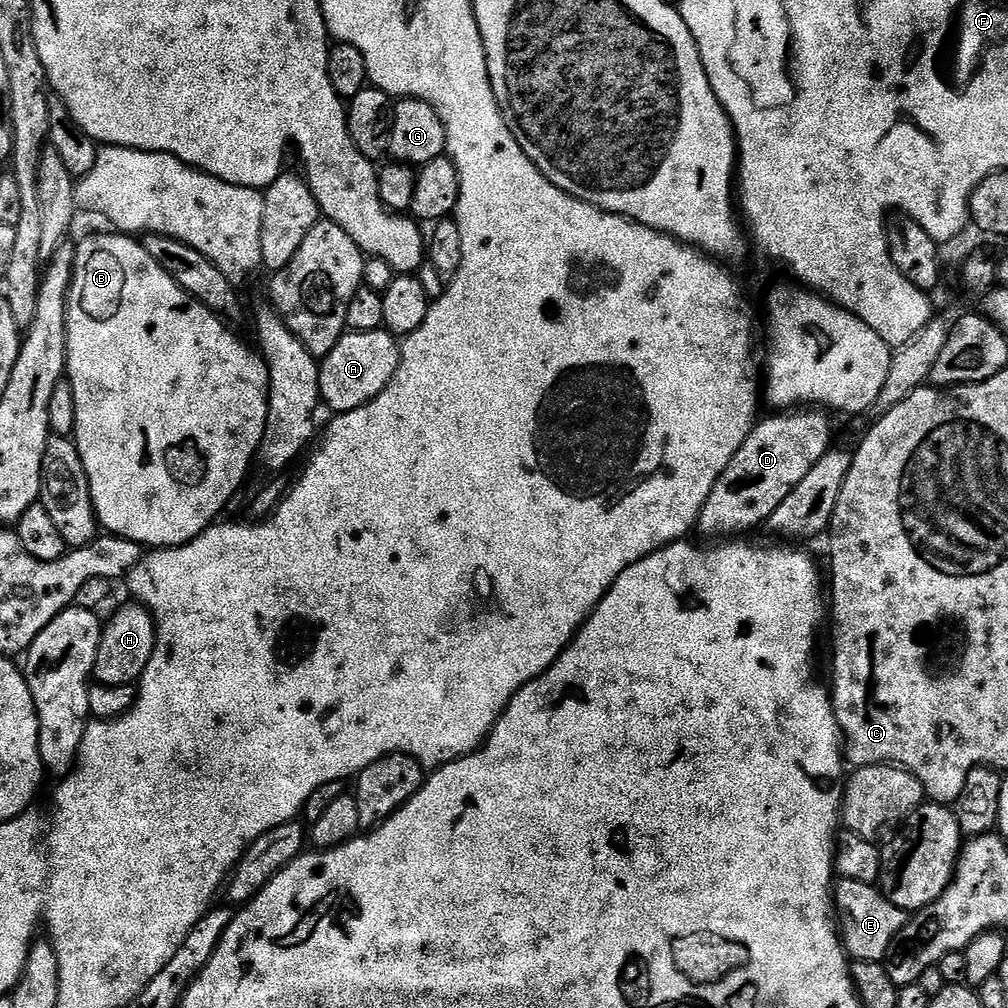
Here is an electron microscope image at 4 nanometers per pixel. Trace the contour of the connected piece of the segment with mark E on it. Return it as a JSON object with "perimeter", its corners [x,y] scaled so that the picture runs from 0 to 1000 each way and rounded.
{"perimeter":[[[834,872],[827,881],[827,904],[837,935],[837,942],[846,953],[876,953],[885,942],[891,926],[897,922],[899,906],[887,899],[868,877]]]}

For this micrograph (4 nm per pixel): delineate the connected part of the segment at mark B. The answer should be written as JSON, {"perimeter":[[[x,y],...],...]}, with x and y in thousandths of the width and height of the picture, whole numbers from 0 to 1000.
{"perimeter":[[[110,232],[111,234],[87,234],[79,243],[73,246],[73,261],[71,263],[71,287],[67,289],[67,364],[65,366],[65,376],[71,382],[73,387],[73,403],[75,404],[75,427],[73,430],[73,439],[81,458],[85,462],[85,470],[89,478],[89,490],[91,497],[95,503],[95,515],[98,523],[104,529],[120,532],[126,536],[132,536],[134,540],[146,542],[148,545],[157,544],[175,544],[179,540],[188,538],[194,532],[200,531],[205,524],[215,519],[218,507],[229,498],[234,492],[234,487],[242,480],[242,475],[246,472],[246,463],[252,460],[255,455],[258,439],[262,434],[264,427],[264,419],[266,418],[266,364],[262,358],[262,354],[249,340],[245,341],[242,337],[237,337],[232,330],[229,329],[227,322],[223,320],[219,314],[206,307],[200,300],[196,300],[189,294],[185,287],[177,284],[177,280],[173,280],[173,276],[160,264],[155,257],[143,247],[142,241],[138,237],[132,236],[127,232]]]}

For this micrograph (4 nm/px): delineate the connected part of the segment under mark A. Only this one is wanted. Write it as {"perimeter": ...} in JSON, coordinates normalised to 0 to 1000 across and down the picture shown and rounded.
{"perimeter":[[[384,327],[375,329],[342,328],[341,334],[316,358],[317,396],[326,401],[330,410],[355,407],[366,401],[391,375],[397,362],[397,341]]]}

